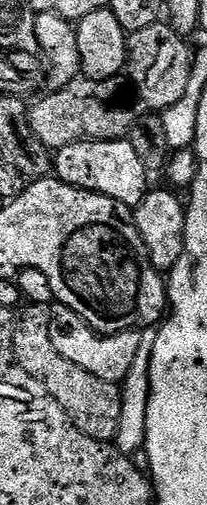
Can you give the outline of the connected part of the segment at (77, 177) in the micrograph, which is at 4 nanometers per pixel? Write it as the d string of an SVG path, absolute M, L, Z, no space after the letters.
M126 138L68 144L53 155L52 170L59 182L103 194L131 208L137 208L148 193L148 171L144 168L140 156L136 156L136 148L132 148Z

